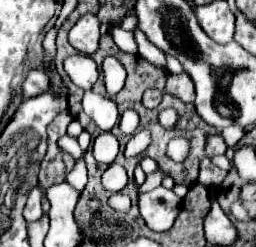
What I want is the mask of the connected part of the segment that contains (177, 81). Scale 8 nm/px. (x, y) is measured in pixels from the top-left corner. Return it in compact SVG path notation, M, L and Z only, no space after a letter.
M168 73L164 91L182 99L182 101L186 101L186 103L194 103L194 83L186 73L180 73L180 75Z

